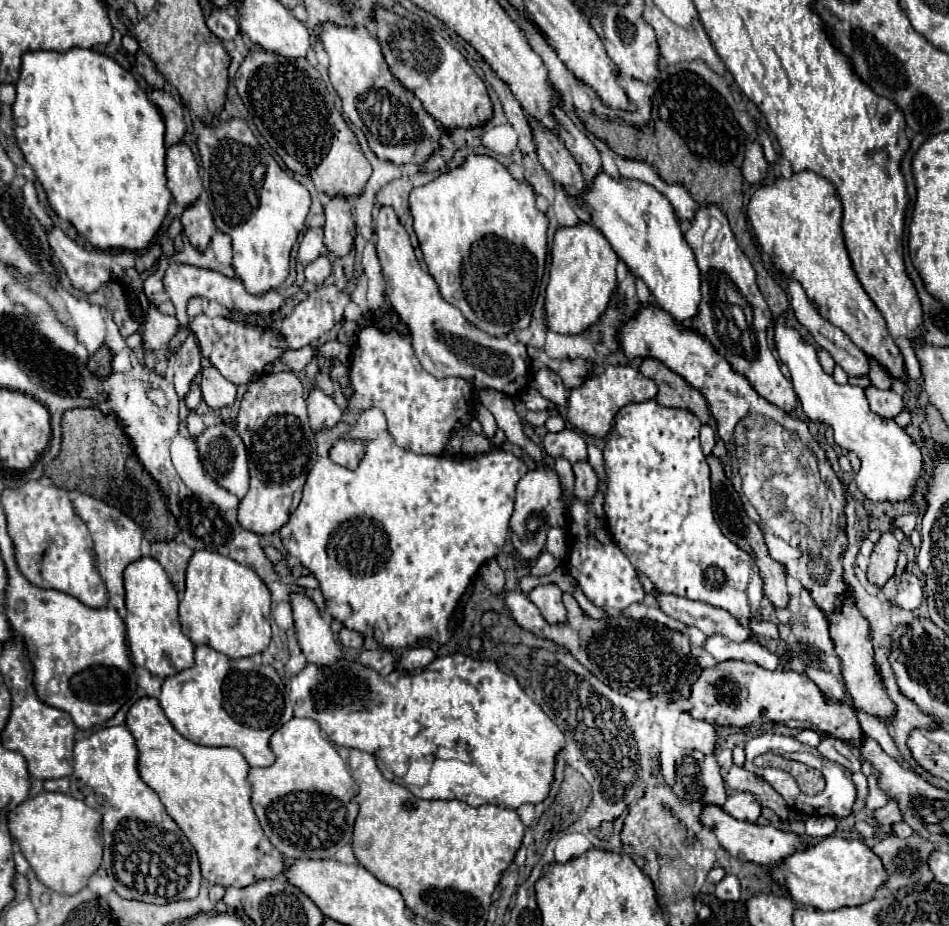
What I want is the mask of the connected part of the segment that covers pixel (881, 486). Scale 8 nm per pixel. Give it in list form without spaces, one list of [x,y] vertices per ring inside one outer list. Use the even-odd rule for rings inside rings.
[[[776,323],[774,341],[782,363],[790,369],[794,391],[808,419],[830,425],[834,429],[836,445],[846,451],[854,451],[860,457],[862,467],[854,479],[858,489],[874,503],[914,503],[916,483],[924,475],[924,457],[912,437],[900,425],[896,425],[894,419],[882,419],[872,413],[862,387],[834,383],[834,379],[822,371],[816,349],[808,345],[796,329],[786,327],[784,323]]]

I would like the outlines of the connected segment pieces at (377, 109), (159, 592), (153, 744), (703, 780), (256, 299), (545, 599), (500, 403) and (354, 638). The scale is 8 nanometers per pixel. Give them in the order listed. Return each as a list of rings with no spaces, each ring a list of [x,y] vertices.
[[[332,23],[322,25],[320,41],[330,57],[330,83],[342,99],[344,115],[364,131],[374,155],[396,165],[424,165],[440,149],[440,135],[444,131],[424,111],[422,103],[390,73],[380,43],[364,27],[350,29]]]
[[[142,557],[130,563],[124,571],[126,587],[126,639],[132,659],[138,667],[148,669],[152,675],[166,679],[194,665],[194,645],[182,633],[178,619],[178,597],[166,571],[152,557]]]
[[[140,699],[136,701],[126,717],[126,727],[136,739],[138,745],[138,771],[148,787],[156,791],[160,801],[164,803],[168,815],[178,823],[178,827],[184,831],[188,841],[194,845],[202,877],[210,885],[222,885],[222,887],[248,887],[252,883],[258,883],[260,879],[276,879],[282,877],[286,871],[286,859],[272,847],[270,839],[264,835],[256,813],[252,811],[252,787],[248,783],[248,771],[250,765],[246,763],[244,755],[240,755],[238,749],[232,747],[206,747],[188,741],[182,737],[168,717],[164,715],[160,703],[156,699]]]
[[[708,755],[704,763],[700,765],[702,777],[700,777],[700,787],[702,787],[702,807],[706,805],[722,805],[726,801],[726,785],[720,775],[720,767],[716,763],[714,755]]]
[[[170,263],[170,267],[164,273],[164,291],[168,293],[170,301],[176,307],[178,313],[178,321],[182,325],[188,323],[188,315],[186,315],[186,303],[192,297],[204,297],[208,301],[218,301],[220,305],[224,305],[230,311],[240,311],[240,313],[272,313],[282,305],[282,299],[276,291],[270,291],[266,295],[250,295],[244,285],[240,283],[240,279],[228,279],[218,271],[210,271],[210,269],[200,269],[200,267],[192,267],[192,265],[184,265],[184,263]]]
[[[542,585],[530,591],[528,595],[536,607],[540,607],[540,613],[544,615],[544,621],[548,625],[560,625],[566,623],[566,609],[562,605],[562,591],[556,585]]]
[[[480,389],[478,395],[480,395],[482,405],[494,415],[498,427],[506,433],[506,439],[508,439],[510,443],[520,445],[520,447],[528,453],[528,457],[530,457],[536,465],[540,465],[540,463],[542,463],[542,449],[540,449],[536,443],[532,443],[532,441],[524,435],[524,431],[522,431],[522,421],[520,421],[520,417],[518,417],[516,411],[514,411],[514,401],[512,401],[512,397],[504,395],[504,393],[500,393],[500,391],[492,391],[492,389]]]
[[[342,629],[342,631],[338,633],[338,641],[340,641],[340,645],[344,645],[344,647],[362,647],[364,637],[362,637],[360,633],[356,633],[356,631]]]

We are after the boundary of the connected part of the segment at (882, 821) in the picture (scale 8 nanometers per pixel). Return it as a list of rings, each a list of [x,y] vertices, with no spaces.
[[[890,801],[886,807],[874,811],[872,817],[874,817],[874,821],[876,821],[878,825],[894,825],[894,823],[904,821],[902,815],[900,815],[900,807],[896,807],[896,803],[892,803],[892,801]]]

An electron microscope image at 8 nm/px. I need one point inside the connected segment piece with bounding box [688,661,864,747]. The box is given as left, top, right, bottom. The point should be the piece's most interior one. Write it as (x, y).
(734, 694)

